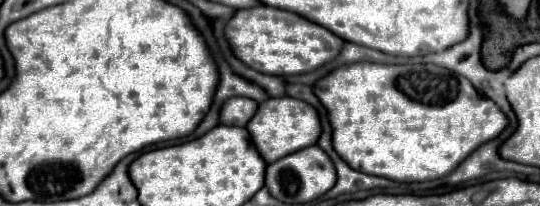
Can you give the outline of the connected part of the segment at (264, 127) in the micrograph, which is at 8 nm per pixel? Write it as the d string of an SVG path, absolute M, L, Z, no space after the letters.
M281 96L281 98L267 98L257 106L255 116L247 122L247 132L251 136L253 146L261 154L261 158L271 164L287 154L293 154L297 150L303 150L305 146L317 144L317 138L321 136L321 122L319 114L313 106L309 106L303 100Z

